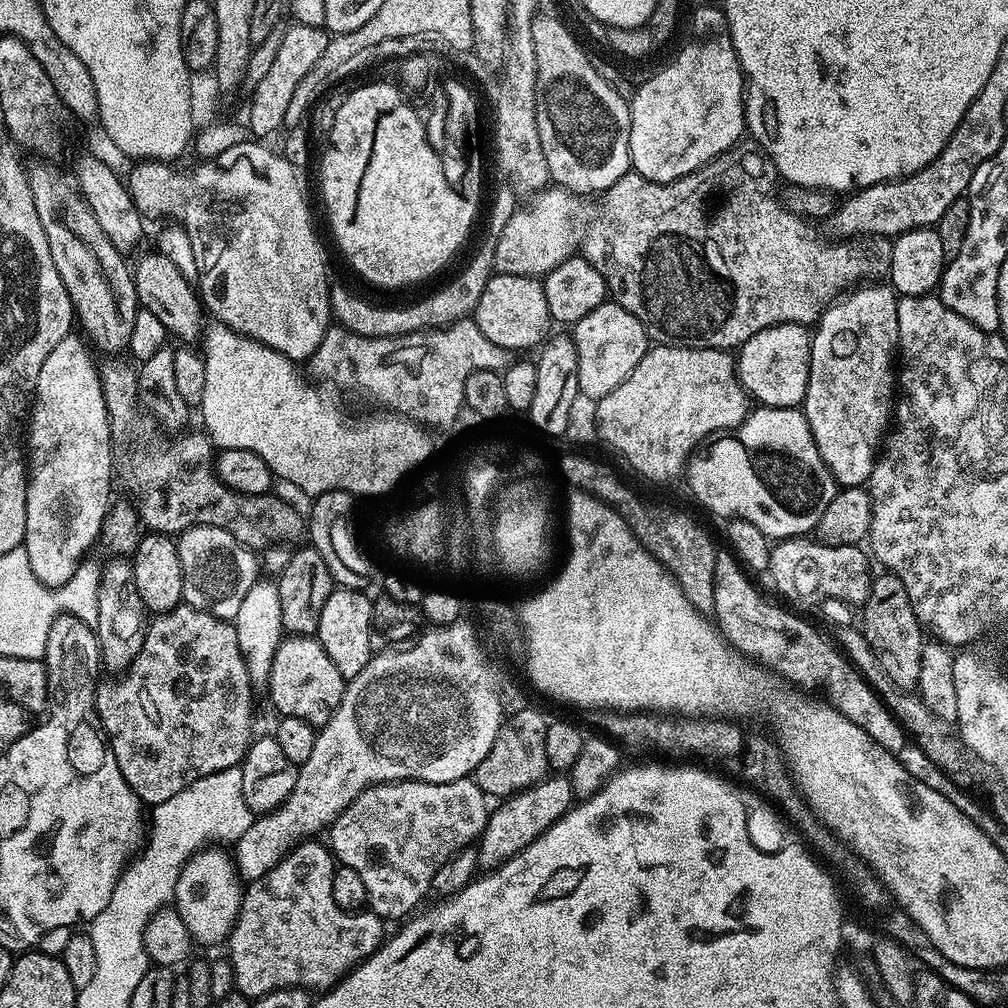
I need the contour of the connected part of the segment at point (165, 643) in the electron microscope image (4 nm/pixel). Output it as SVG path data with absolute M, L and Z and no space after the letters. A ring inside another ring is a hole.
M181 602L178 607L169 612L159 613L156 620L145 627L142 650L138 650L138 658L128 667L127 672L119 677L117 684L95 693L94 712L110 741L110 747L116 753L118 770L122 770L122 778L134 790L134 794L145 805L155 806L166 802L166 798L174 798L182 789L189 788L198 778L211 772L221 772L227 768L237 767L248 752L248 745L253 739L252 733L252 692L254 685L246 674L246 662L242 658L242 650L238 650L238 634L235 623L214 618L214 614L206 614L206 610L194 610L194 606Z

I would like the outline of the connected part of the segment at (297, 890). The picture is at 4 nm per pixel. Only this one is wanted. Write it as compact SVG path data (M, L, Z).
M309 838L302 844L297 844L288 855L283 856L278 862L278 866L274 866L266 874L262 874L262 878L251 881L243 889L242 899L240 901L240 913L236 919L236 924L232 927L232 935L226 941L227 959L232 961L232 969L234 970L234 978L236 979L235 991L242 995L255 998L257 996L265 996L279 988L302 988L305 990L313 990L312 988L320 988L316 990L327 990L336 985L343 976L347 976L357 964L363 960L368 960L380 949L381 944L386 939L385 921L374 915L371 910L348 911L338 906L334 902L333 891L331 890L331 880L334 871L334 857L327 847L324 848L320 844L315 844L315 839Z

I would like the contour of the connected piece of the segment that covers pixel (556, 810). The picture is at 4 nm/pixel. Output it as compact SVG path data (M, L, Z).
M556 774L514 793L513 796L501 799L497 804L500 805L497 808L495 805L489 811L484 833L474 848L477 865L484 870L499 868L510 858L517 856L523 848L530 846L530 842L538 839L550 825L573 807L574 797L569 777Z

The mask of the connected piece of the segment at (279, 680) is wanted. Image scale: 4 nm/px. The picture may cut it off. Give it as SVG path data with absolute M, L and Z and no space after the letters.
M299 634L281 639L266 685L268 696L280 716L302 718L310 725L322 726L342 702L345 687L345 676L338 674L338 666L330 662L330 654L326 654L319 639Z

